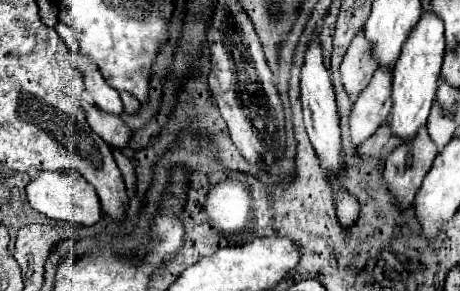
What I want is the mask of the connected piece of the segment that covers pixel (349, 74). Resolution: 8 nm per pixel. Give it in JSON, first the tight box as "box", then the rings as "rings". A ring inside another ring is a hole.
{"box":[340,28,374,96],"rings":[[[364,28],[362,32],[358,32],[358,36],[354,36],[344,60],[342,60],[342,66],[340,66],[340,74],[342,74],[342,82],[344,82],[344,88],[348,90],[350,96],[356,96],[360,94],[372,74],[374,74],[374,60],[370,60],[370,44],[366,44],[366,36],[364,36]]]}

